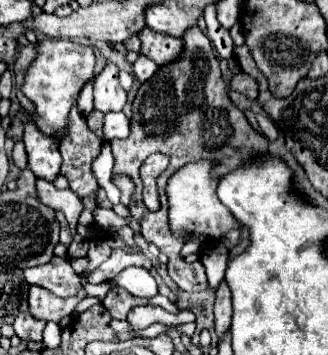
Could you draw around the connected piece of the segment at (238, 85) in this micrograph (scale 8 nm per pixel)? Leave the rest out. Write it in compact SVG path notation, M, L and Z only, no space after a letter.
M246 72L236 74L236 76L232 78L230 86L232 86L232 90L242 92L242 94L248 96L250 100L256 100L256 98L258 98L258 82L256 82L252 76L248 76Z

